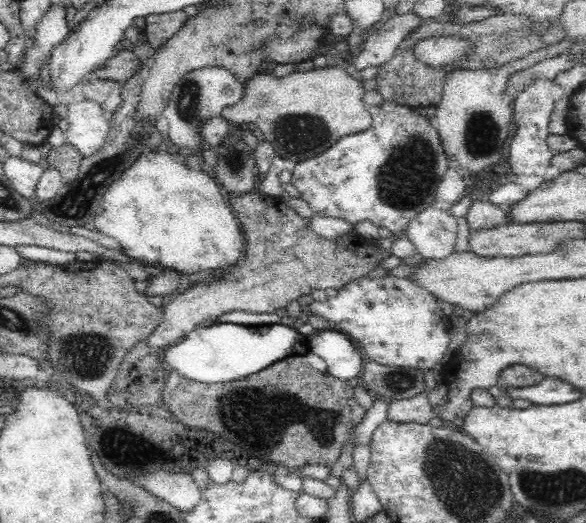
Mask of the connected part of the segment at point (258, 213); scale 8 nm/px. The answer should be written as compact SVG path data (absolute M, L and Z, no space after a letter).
M252 192L246 197L240 197L235 202L231 202L238 222L244 227L251 228L251 240L247 245L245 261L232 272L217 283L198 285L193 289L178 295L171 303L163 308L163 319L150 334L146 334L142 341L152 350L164 346L172 345L179 339L186 336L189 331L196 330L200 326L212 323L218 318L225 317L228 313L244 311L250 314L272 314L282 313L286 304L298 300L300 296L306 296L313 290L323 290L328 288L340 289L350 279L358 276L368 275L376 266L380 266L386 258L392 256L394 251L391 248L380 248L380 236L377 239L368 240L361 237L355 231L336 236L334 239L316 233L310 220L300 216L288 202L284 202L282 197L266 196L262 193Z

